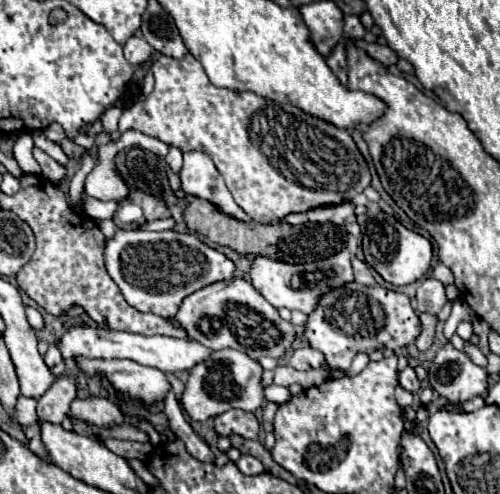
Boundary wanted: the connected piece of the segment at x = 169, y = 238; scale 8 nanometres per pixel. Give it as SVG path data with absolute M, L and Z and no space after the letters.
M118 229L116 235L106 241L106 267L128 305L160 317L174 317L186 295L192 295L194 291L218 281L230 281L236 269L226 255L204 245L194 235L138 229Z

